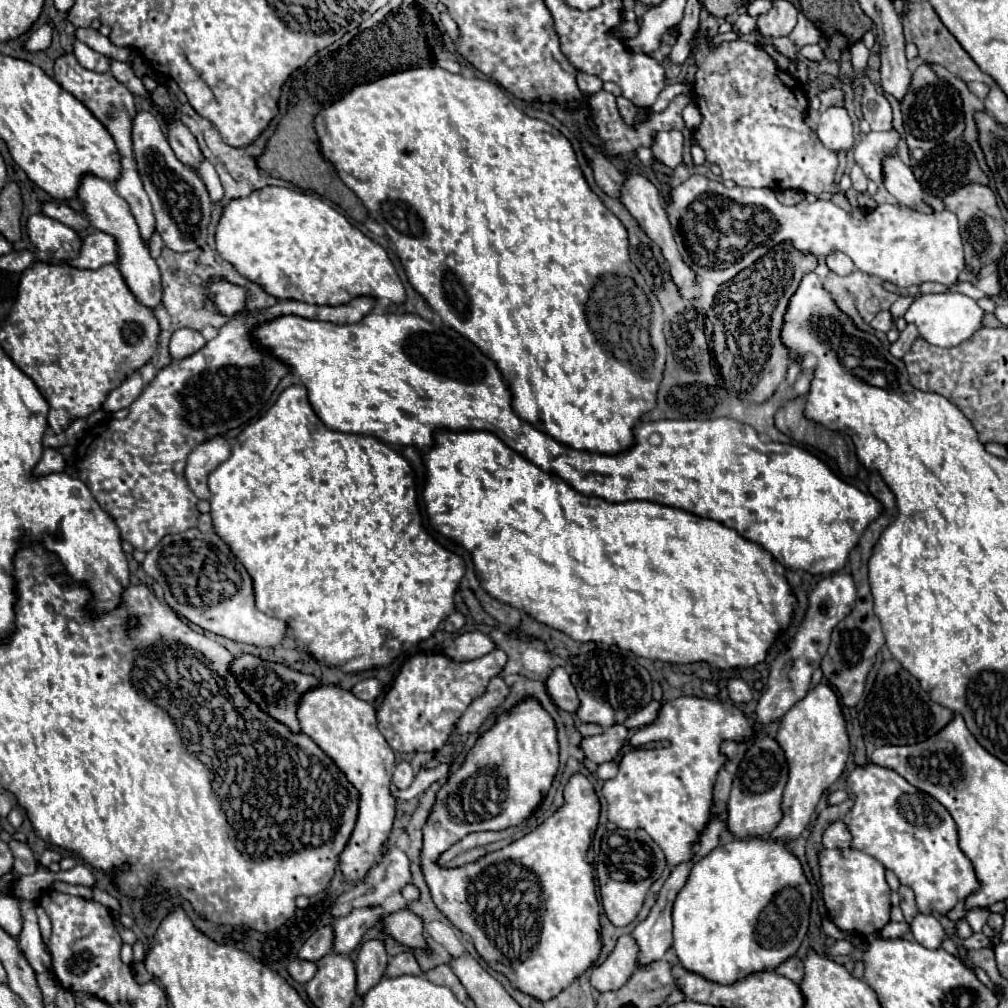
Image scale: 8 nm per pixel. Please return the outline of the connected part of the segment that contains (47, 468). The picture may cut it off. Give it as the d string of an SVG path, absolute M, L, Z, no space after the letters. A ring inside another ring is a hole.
M46 448L40 464L36 466L34 474L50 474L50 472L62 472L64 470L64 456L60 454L58 448Z

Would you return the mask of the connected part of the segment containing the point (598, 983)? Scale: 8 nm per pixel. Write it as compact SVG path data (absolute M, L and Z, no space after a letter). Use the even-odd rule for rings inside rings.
M624 934L618 938L616 948L606 958L606 962L592 970L590 984L598 992L618 990L628 982L634 970L636 970L636 942L632 940L632 936Z

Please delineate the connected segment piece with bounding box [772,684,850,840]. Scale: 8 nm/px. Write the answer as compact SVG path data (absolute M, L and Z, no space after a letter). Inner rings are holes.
M818 684L816 688L812 688L800 702L796 702L780 718L776 742L784 748L784 754L788 758L790 778L782 802L784 818L772 832L772 838L786 840L786 838L798 838L802 834L824 790L842 776L846 766L850 754L850 742L836 690L828 684Z

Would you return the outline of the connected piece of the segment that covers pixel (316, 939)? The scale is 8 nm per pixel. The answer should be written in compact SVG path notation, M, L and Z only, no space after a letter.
M322 926L304 942L304 946L298 952L298 958L308 962L318 962L322 956L332 952L332 944L334 944L332 926Z

